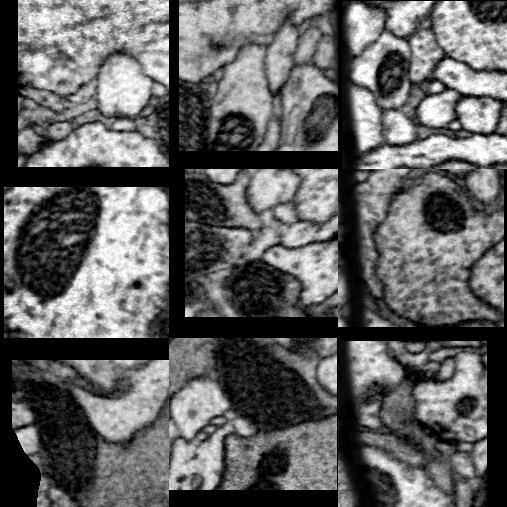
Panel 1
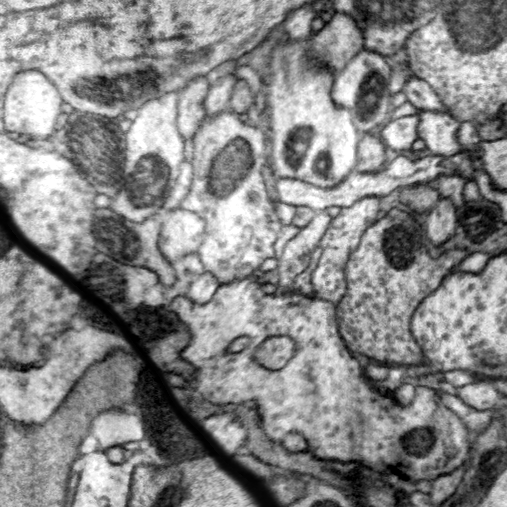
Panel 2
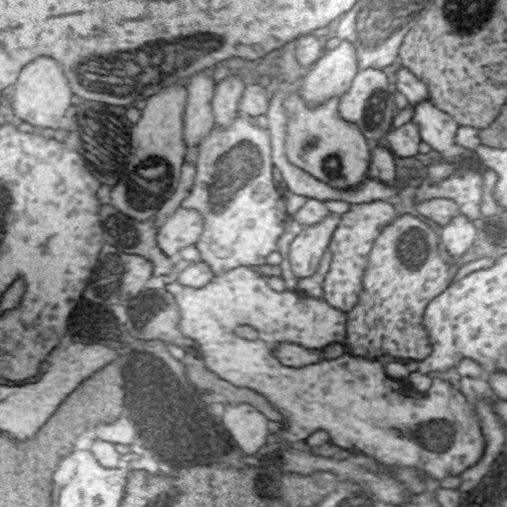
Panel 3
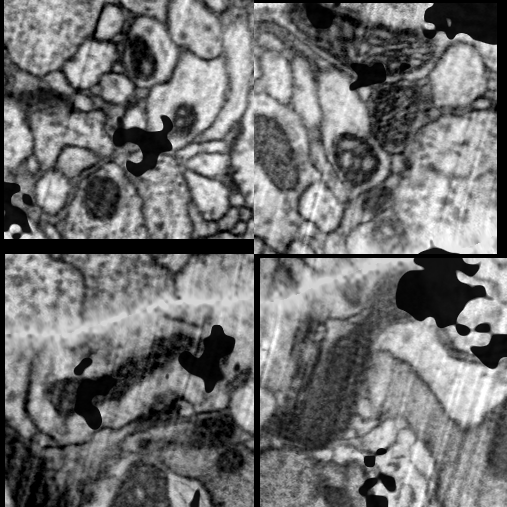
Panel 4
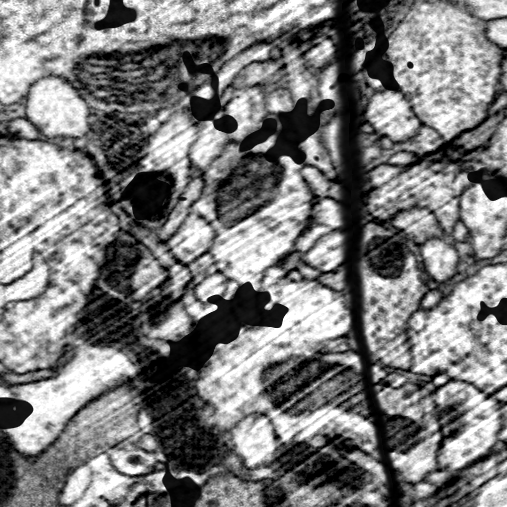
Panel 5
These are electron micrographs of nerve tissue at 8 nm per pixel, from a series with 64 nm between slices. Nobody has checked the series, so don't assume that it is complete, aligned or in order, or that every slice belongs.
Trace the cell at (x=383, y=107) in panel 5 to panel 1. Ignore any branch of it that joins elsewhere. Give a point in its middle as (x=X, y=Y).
(x=476, y=113)

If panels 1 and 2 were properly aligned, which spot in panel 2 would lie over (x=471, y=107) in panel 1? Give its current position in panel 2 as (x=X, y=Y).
(x=438, y=129)

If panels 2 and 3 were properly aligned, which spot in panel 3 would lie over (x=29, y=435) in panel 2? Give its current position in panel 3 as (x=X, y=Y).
(x=18, y=438)

